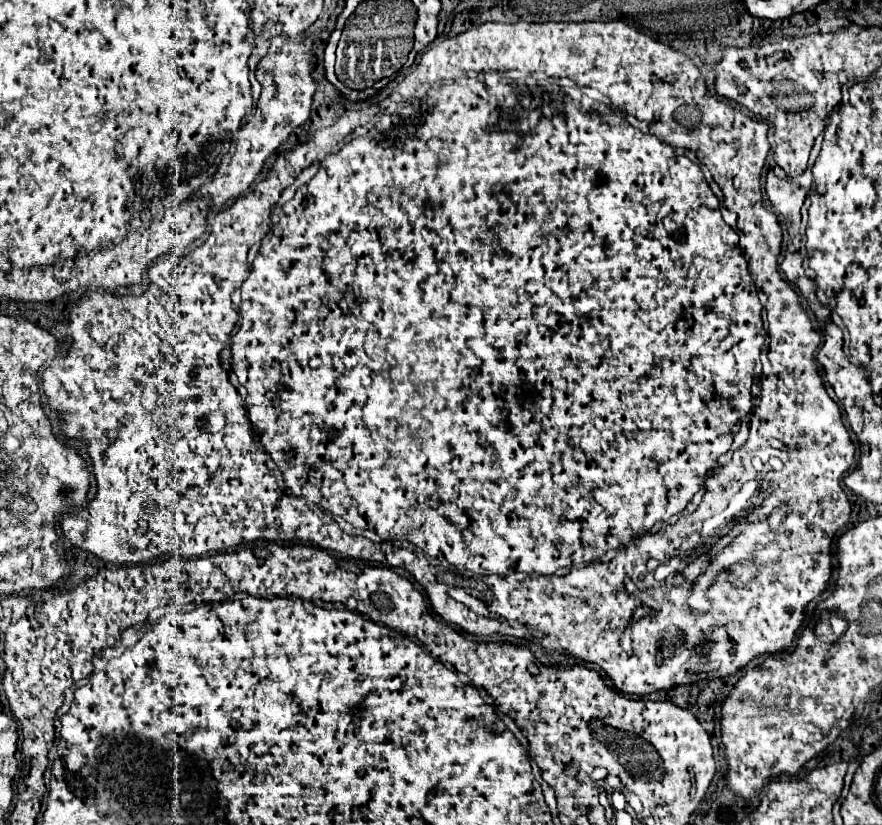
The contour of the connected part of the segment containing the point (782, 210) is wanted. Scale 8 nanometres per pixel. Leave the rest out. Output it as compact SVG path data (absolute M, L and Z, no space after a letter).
M772 172L766 176L766 194L774 206L774 212L784 218L784 222L800 224L801 208L807 191L798 184L790 184L776 178Z

